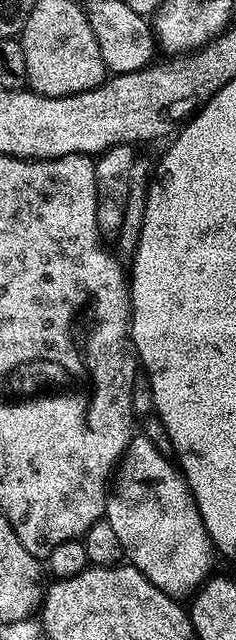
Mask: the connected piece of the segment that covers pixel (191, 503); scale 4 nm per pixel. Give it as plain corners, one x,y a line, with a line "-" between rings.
144,434
134,435
130,440
105,501
104,519
109,520
115,529
128,563
138,568
159,590
171,597
181,598
184,592
192,593
205,583
211,572
209,567
213,564
215,549
199,514
197,499
189,491
185,477
175,467
174,461
170,457
169,461
156,447
158,445

